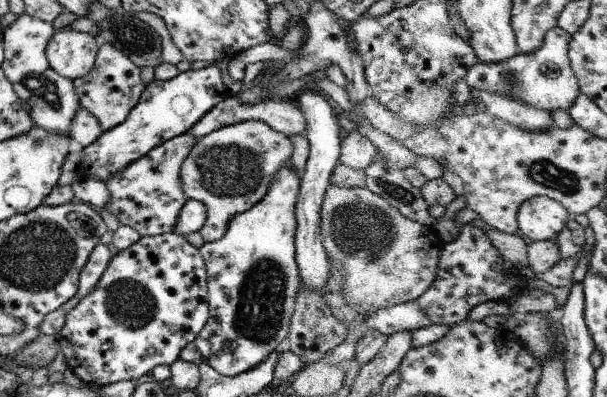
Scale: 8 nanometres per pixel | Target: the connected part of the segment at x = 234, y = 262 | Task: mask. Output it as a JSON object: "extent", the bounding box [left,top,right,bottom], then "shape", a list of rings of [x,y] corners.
{"extent":[193,163,301,377],"shape":[[[286,163],[273,178],[267,193],[252,208],[231,218],[224,236],[204,243],[200,254],[207,270],[207,303],[209,317],[193,340],[199,353],[212,368],[227,377],[238,376],[260,364],[289,335],[297,293],[301,288],[299,268],[295,261],[297,220],[295,204],[301,183],[296,169]]]}

